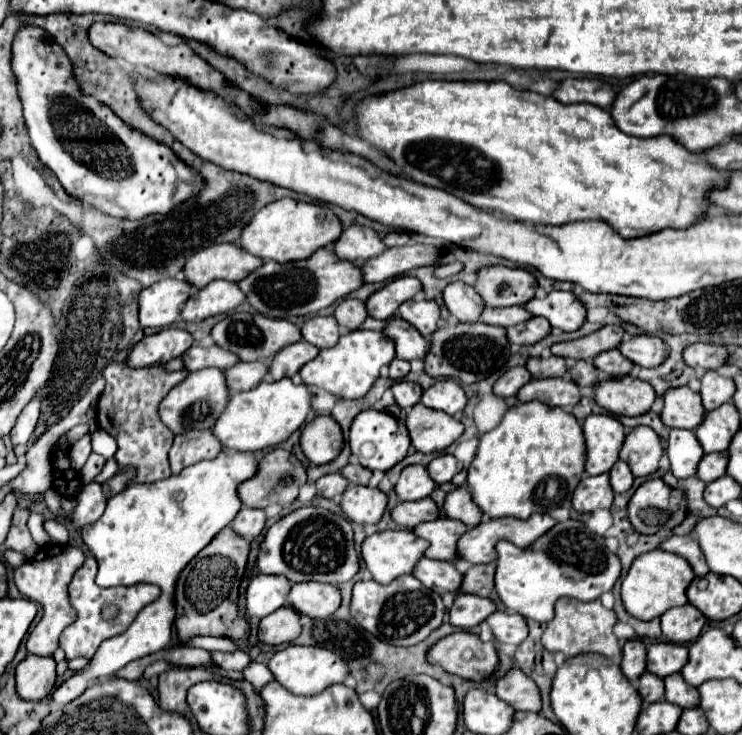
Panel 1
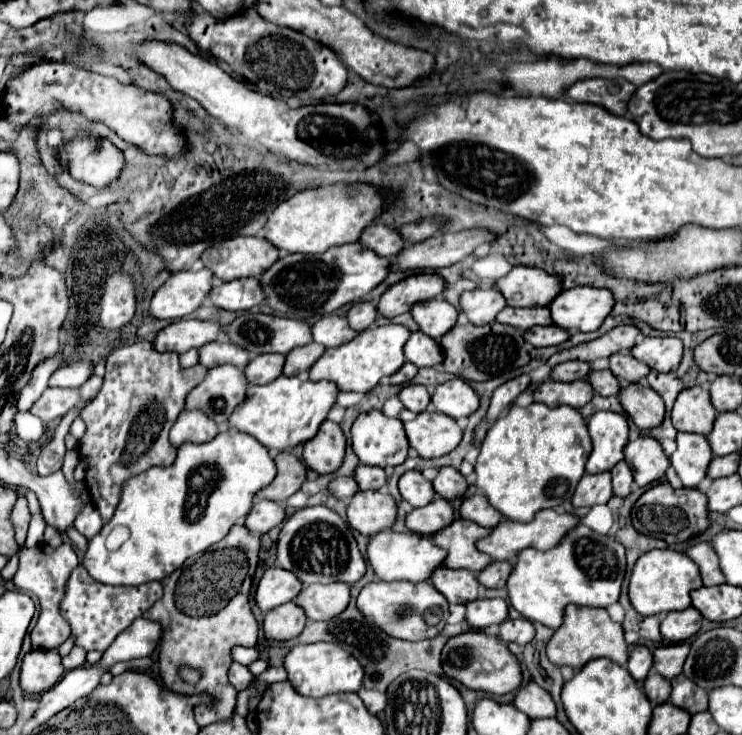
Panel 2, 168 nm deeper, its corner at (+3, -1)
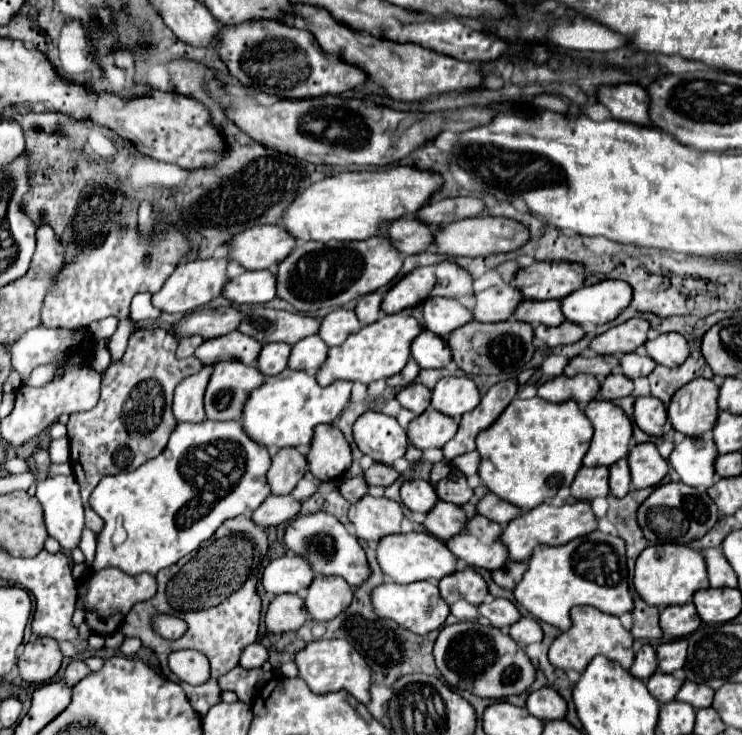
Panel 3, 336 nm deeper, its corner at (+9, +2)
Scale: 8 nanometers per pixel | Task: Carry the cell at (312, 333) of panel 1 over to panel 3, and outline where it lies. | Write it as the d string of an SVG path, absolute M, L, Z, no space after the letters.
M332 310L320 326L320 336L328 346L340 346L350 334L356 334L360 330L360 320L356 318L354 310Z

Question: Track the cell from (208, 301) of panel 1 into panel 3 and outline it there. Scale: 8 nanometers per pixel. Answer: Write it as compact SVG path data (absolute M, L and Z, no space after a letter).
M270 270L244 272L226 284L222 296L236 304L264 304L276 296L276 274Z

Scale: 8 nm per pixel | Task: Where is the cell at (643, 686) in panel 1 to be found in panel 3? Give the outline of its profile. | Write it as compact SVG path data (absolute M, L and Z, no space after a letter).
M656 672L650 680L648 680L648 690L650 694L660 702L660 704L666 704L666 702L672 702L674 696L678 694L680 686L684 684L684 680L678 680L674 678L672 674L664 674L664 672Z

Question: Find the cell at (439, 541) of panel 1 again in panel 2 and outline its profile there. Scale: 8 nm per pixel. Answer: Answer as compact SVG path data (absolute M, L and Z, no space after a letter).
M456 519L444 529L436 531L432 535L432 541L442 547L448 555L444 559L444 565L450 569L468 569L474 575L480 573L492 559L476 549L476 541L480 537L486 537L490 529L484 529L476 525L474 521L464 521Z

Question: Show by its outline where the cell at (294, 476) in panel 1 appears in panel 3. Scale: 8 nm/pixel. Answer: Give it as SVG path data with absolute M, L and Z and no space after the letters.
M280 448L272 456L272 468L268 470L272 494L290 494L306 470L308 462L296 448Z

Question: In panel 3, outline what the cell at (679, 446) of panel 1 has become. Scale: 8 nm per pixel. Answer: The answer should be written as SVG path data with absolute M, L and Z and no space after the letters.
M684 438L674 448L670 464L684 484L690 484L694 488L710 488L716 482L716 470L712 466L716 456L718 450L714 440Z

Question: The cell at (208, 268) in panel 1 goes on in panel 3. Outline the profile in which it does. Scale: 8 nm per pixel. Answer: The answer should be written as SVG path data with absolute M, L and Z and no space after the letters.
M258 224L250 230L244 230L242 234L238 234L236 238L232 238L230 248L232 248L232 260L240 262L246 270L264 270L264 268L272 268L278 262L282 262L282 258L286 258L296 246L296 240L290 232L286 232L280 224Z

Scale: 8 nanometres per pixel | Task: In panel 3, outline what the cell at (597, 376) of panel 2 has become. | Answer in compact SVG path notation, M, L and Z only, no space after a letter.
M616 372L616 374L610 374L610 378L606 378L602 382L602 388L600 388L600 396L604 400L618 400L618 398L624 398L624 396L630 396L634 390L634 382L630 378L626 378L624 374Z

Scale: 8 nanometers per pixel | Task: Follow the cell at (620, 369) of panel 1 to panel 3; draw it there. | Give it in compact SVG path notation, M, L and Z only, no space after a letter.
M630 352L630 354L624 354L620 358L620 368L628 378L634 380L634 378L640 378L640 376L648 376L656 368L656 362L646 354L640 356L636 352Z

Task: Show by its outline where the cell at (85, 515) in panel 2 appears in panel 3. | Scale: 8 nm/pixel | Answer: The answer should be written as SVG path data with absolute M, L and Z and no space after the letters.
M88 528L82 532L82 540L80 540L80 550L86 556L86 564L90 566L94 562L94 554L96 554L96 536L94 532L90 532Z

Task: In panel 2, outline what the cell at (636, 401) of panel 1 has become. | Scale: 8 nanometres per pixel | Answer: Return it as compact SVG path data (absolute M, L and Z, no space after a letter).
M640 383L622 385L618 399L620 399L620 405L624 407L624 411L628 413L628 417L640 429L656 427L664 419L664 401L650 387L644 387Z

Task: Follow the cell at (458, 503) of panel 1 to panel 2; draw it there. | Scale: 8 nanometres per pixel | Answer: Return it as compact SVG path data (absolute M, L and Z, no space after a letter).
M476 493L472 497L464 497L462 505L460 505L460 517L474 521L486 529L492 529L494 525L500 523L500 513L496 513L496 509L492 509L488 505L488 501L484 501L482 493Z

